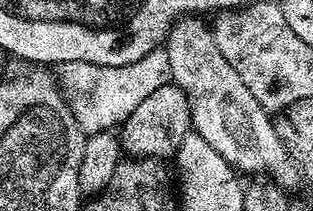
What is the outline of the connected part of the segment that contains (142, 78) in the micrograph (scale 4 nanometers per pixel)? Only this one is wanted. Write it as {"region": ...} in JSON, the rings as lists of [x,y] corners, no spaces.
{"region":[[[163,48],[152,50],[143,56],[143,60],[126,66],[62,62],[59,70],[60,89],[69,100],[69,107],[73,109],[79,128],[86,135],[120,127],[131,116],[131,112],[135,112],[135,108],[139,108],[139,104],[151,96],[151,92],[170,85],[173,80],[171,60],[167,60],[167,52]]]}

